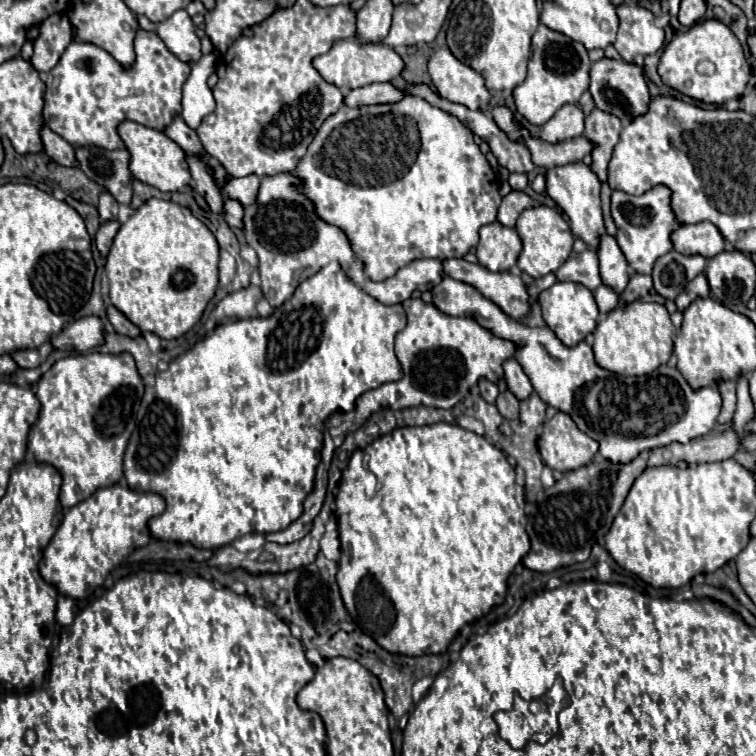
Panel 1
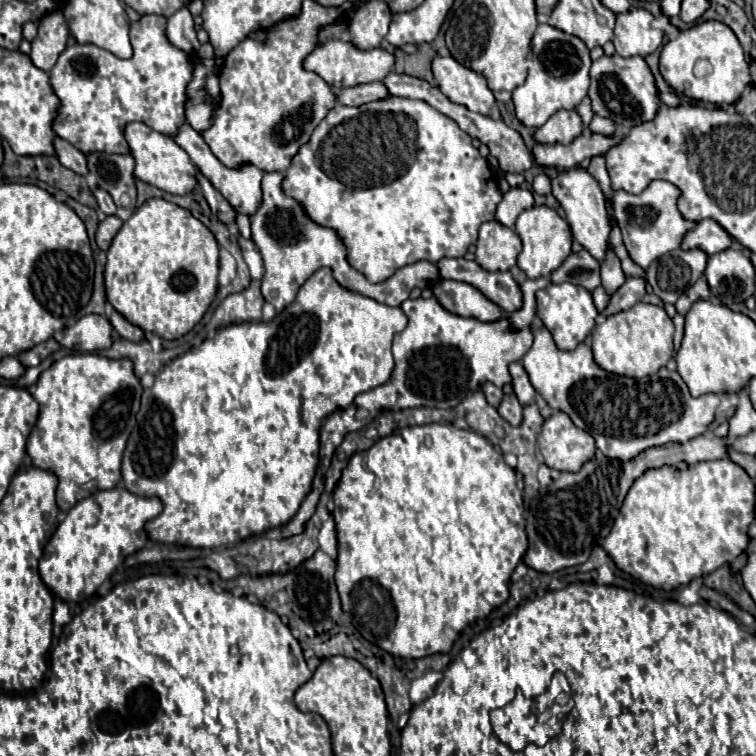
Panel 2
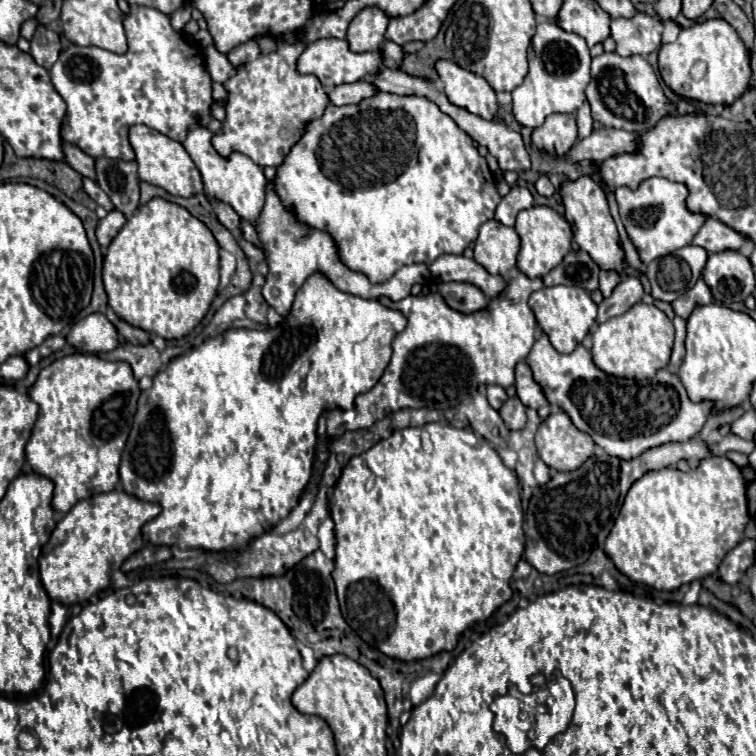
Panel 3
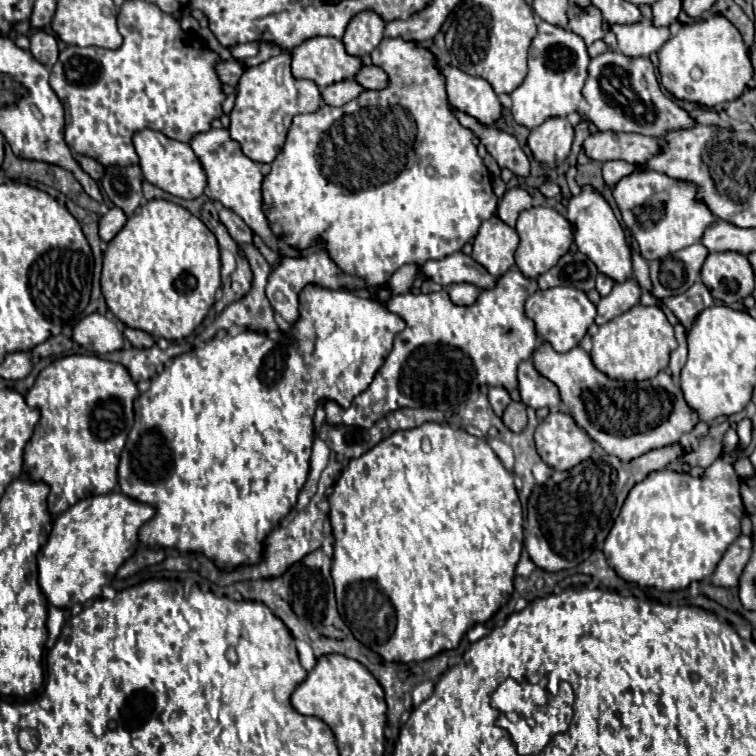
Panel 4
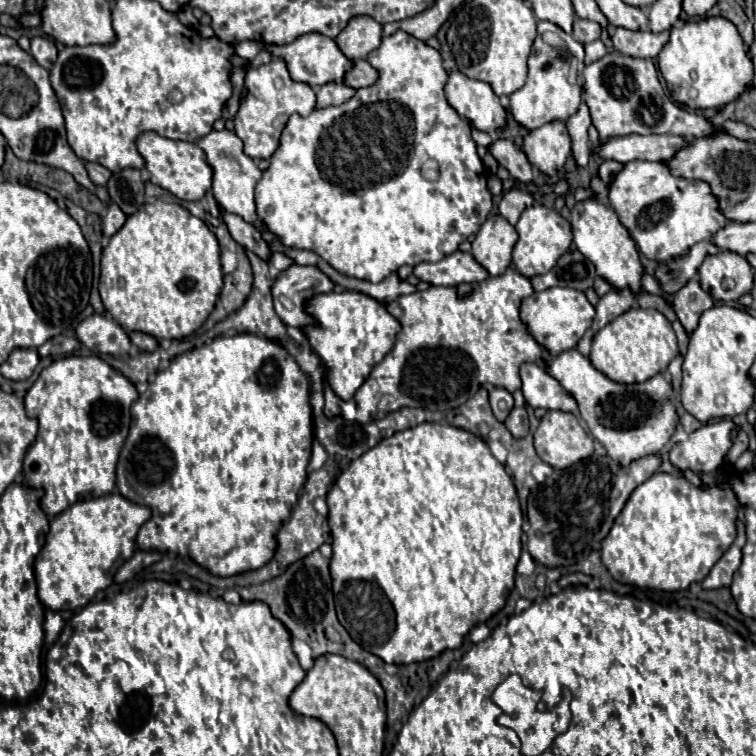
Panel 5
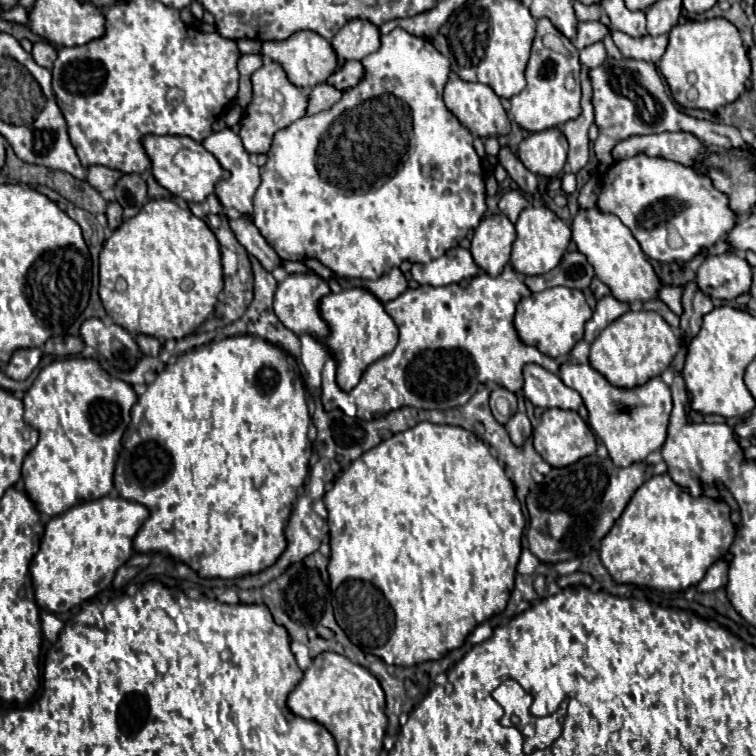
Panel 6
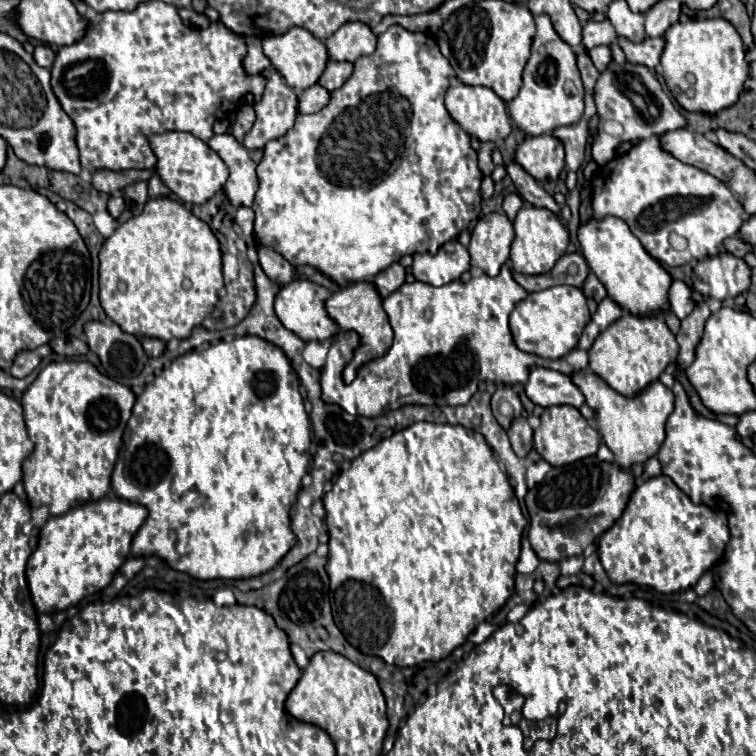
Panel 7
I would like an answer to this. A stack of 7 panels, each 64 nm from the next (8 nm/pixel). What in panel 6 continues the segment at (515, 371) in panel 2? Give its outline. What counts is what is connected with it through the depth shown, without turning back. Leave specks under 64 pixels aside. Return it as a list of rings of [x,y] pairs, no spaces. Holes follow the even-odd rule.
[[[538,364],[524,366],[524,396],[542,408],[578,410],[582,404],[582,396],[576,390],[568,388],[558,374]]]

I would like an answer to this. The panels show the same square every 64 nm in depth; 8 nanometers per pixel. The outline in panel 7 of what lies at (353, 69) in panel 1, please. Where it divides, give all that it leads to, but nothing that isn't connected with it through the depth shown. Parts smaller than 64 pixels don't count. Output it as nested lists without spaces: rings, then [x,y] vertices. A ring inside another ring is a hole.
[[[290,28],[284,34],[270,34],[262,42],[266,58],[272,62],[272,66],[278,70],[278,74],[284,78],[284,82],[294,90],[294,92],[304,92],[312,84],[318,82],[320,72],[324,72],[324,64],[328,62],[326,46],[322,40],[316,40],[308,30],[304,28]]]

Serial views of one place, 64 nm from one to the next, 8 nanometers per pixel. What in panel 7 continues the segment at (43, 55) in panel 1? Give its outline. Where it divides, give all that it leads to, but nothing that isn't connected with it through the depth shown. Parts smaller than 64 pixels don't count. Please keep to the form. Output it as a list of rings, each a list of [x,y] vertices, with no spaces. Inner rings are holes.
[[[46,44],[36,46],[36,50],[34,50],[34,60],[36,60],[38,66],[42,66],[42,68],[52,68],[52,60],[54,60],[52,48],[46,46]]]

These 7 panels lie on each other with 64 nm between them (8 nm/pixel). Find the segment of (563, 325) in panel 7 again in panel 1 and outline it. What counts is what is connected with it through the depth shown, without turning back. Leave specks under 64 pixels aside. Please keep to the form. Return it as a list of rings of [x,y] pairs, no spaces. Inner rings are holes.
[[[556,282],[548,290],[542,290],[538,296],[538,304],[542,308],[542,318],[548,324],[548,328],[558,336],[558,340],[564,346],[576,346],[586,338],[596,328],[598,320],[598,306],[594,302],[594,296],[588,288],[582,284],[572,284],[572,282]]]

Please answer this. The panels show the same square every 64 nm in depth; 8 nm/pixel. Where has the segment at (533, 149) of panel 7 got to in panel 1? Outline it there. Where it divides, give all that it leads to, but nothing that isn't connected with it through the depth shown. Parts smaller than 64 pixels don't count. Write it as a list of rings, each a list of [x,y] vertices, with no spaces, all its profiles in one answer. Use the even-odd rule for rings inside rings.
[[[566,104],[562,106],[540,130],[540,138],[546,142],[566,142],[570,138],[584,134],[584,114],[580,106]]]

